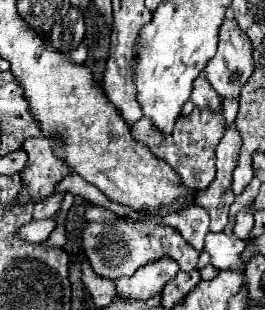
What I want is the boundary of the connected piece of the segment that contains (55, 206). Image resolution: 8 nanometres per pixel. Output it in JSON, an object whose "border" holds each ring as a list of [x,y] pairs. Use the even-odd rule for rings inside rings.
{"border":[[[55,193],[39,203],[35,203],[35,209],[33,209],[33,219],[49,219],[53,217],[59,209],[61,209],[61,199],[63,195],[61,193]]]}

